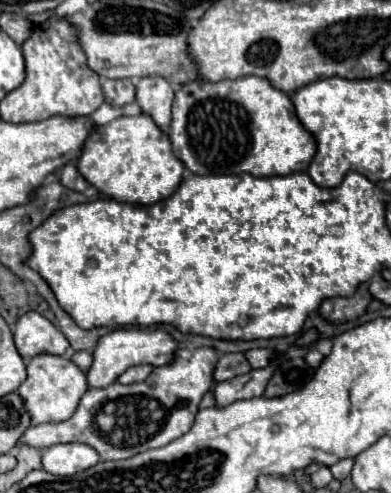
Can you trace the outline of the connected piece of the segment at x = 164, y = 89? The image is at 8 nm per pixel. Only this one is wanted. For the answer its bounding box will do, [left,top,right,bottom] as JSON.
[136,76,174,132]

